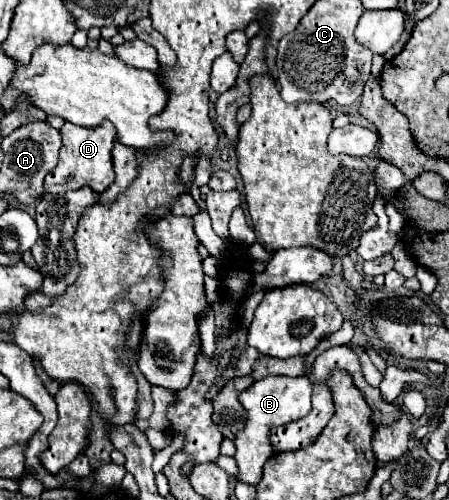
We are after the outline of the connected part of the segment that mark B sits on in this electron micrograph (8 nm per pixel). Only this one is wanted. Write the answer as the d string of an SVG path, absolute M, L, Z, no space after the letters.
M307 376L261 378L239 396L239 402L247 410L245 430L239 432L235 438L235 448L237 448L235 460L239 464L239 480L247 482L247 484L259 484L261 474L263 474L263 464L273 454L273 450L267 450L267 432L275 426L285 426L285 424L301 420L309 414L309 410L311 410L311 382Z

